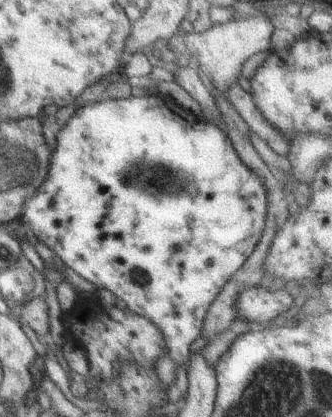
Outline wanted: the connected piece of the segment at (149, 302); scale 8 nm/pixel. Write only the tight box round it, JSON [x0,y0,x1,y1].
[21,94,268,371]

